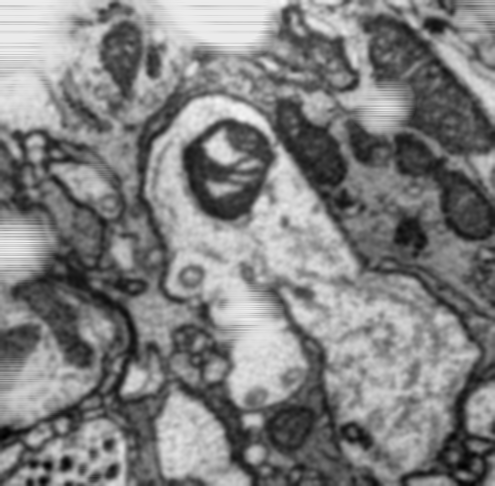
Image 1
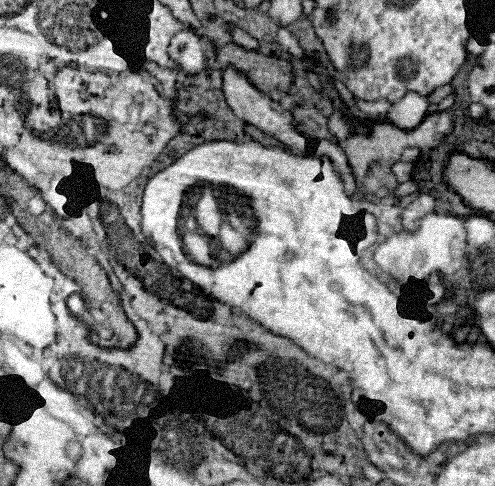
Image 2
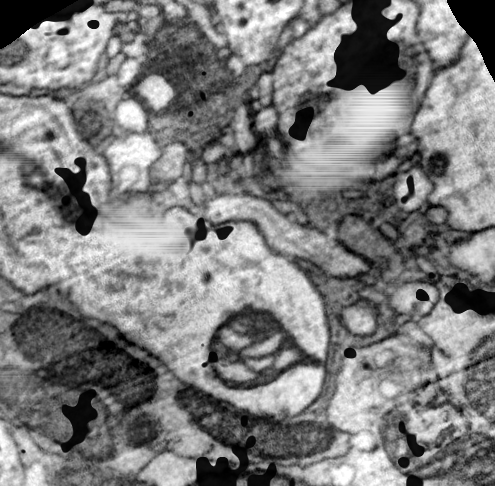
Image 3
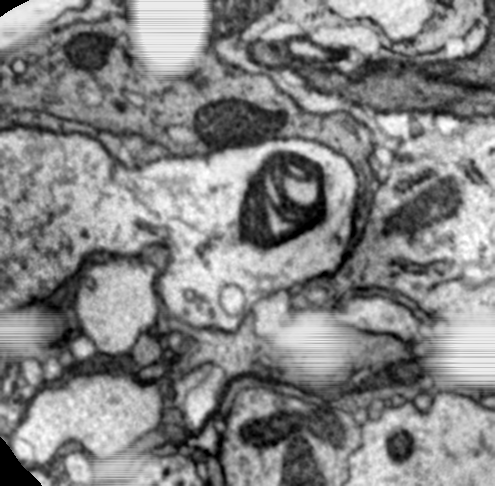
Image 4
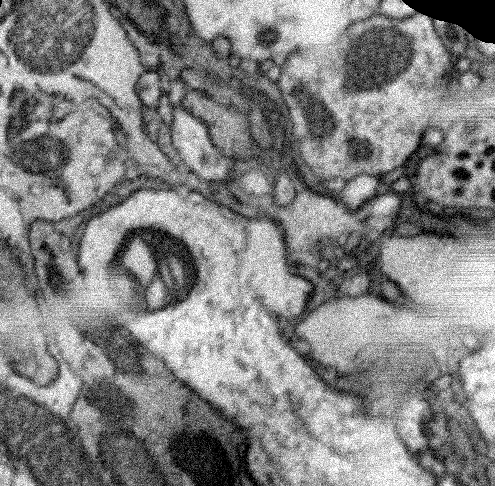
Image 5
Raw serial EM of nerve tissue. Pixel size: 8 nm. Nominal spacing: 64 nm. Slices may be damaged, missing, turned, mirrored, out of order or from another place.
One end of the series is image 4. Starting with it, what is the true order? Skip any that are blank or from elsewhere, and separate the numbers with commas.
4, 1, 5, 2, 3

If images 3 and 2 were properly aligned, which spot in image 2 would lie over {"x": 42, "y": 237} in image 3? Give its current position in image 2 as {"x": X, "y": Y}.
{"x": 404, "y": 364}

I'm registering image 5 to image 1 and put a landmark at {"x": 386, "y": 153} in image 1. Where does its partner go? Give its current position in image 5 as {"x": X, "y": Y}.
{"x": 124, "y": 428}

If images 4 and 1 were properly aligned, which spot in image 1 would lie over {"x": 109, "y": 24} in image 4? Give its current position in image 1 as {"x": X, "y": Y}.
{"x": 475, "y": 180}

